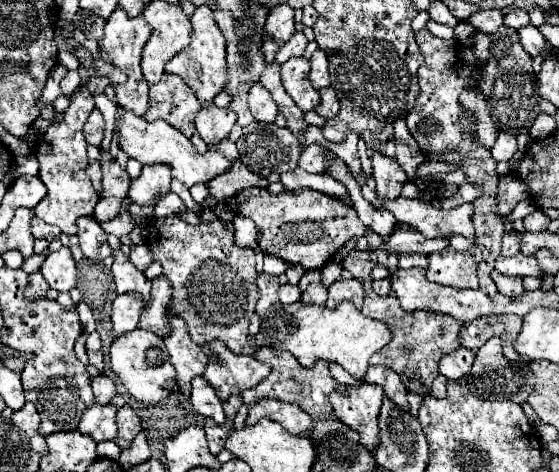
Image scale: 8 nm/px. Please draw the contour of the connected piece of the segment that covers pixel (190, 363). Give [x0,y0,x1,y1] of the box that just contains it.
[164,317,208,399]

